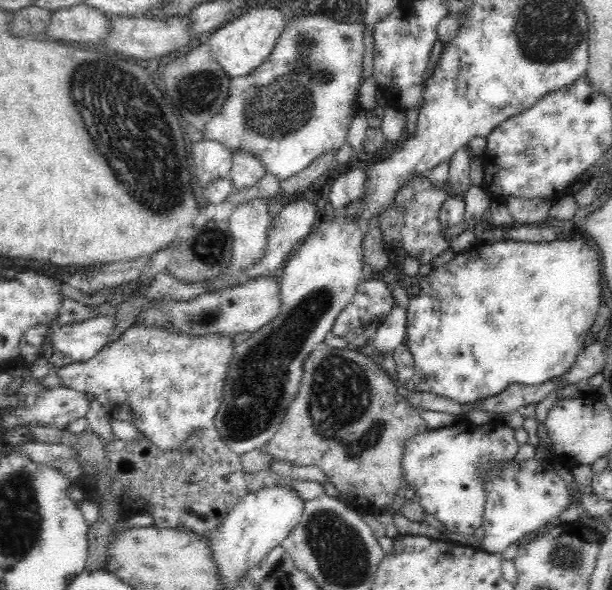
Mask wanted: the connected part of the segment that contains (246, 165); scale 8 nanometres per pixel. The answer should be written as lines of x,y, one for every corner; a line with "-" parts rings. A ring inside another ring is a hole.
238,151
233,155
233,165
229,179
236,189
252,188
264,176
264,165
256,157
246,151

